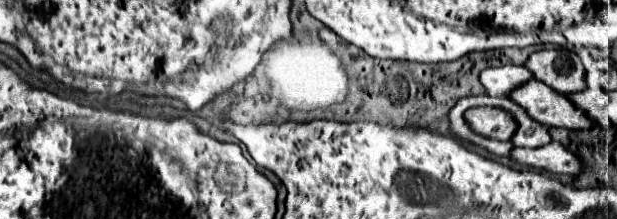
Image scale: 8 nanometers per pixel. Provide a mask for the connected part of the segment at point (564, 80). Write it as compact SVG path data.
M541 49L535 51L525 67L537 81L543 81L557 93L569 95L571 91L585 89L585 69L577 53L567 49Z

